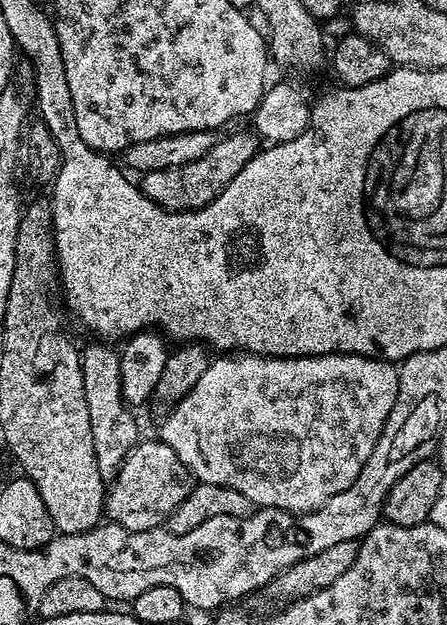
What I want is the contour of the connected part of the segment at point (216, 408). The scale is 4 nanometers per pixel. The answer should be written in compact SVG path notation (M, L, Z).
M227 353L222 357L212 358L205 373L202 373L201 379L189 389L189 393L182 400L170 408L172 411L164 417L163 424L159 427L158 438L165 445L169 445L169 449L173 449L175 456L183 462L183 466L198 482L237 489L237 493L245 493L245 497L249 497L249 501L256 508L276 507L298 517L308 511L323 507L329 501L329 497L349 489L349 485L357 481L365 461L369 461L369 453L373 453L373 445L377 445L381 437L381 429L385 429L385 421L397 401L398 388L398 366L385 359L371 359L368 355L268 357L246 353Z

